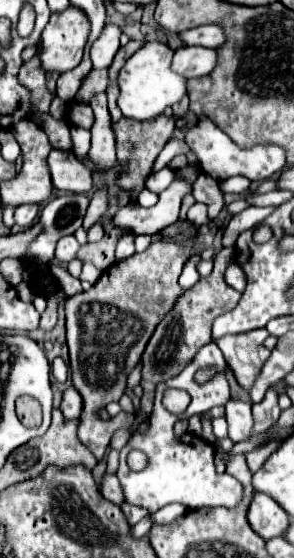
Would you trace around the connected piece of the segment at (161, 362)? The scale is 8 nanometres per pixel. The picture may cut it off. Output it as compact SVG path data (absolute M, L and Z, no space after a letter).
M222 249L216 259L214 259L214 269L208 277L202 277L192 289L188 289L174 305L174 309L170 313L166 313L166 317L158 323L154 335L150 337L146 351L142 355L142 389L144 395L140 399L140 411L144 415L148 415L152 411L152 401L154 401L154 389L160 381L170 379L174 375L178 375L198 353L200 347L204 347L206 343L210 343L212 339L212 323L218 315L230 311L236 307L240 293L236 289L232 289L226 281L224 281L224 271L226 267L234 261L234 249Z

